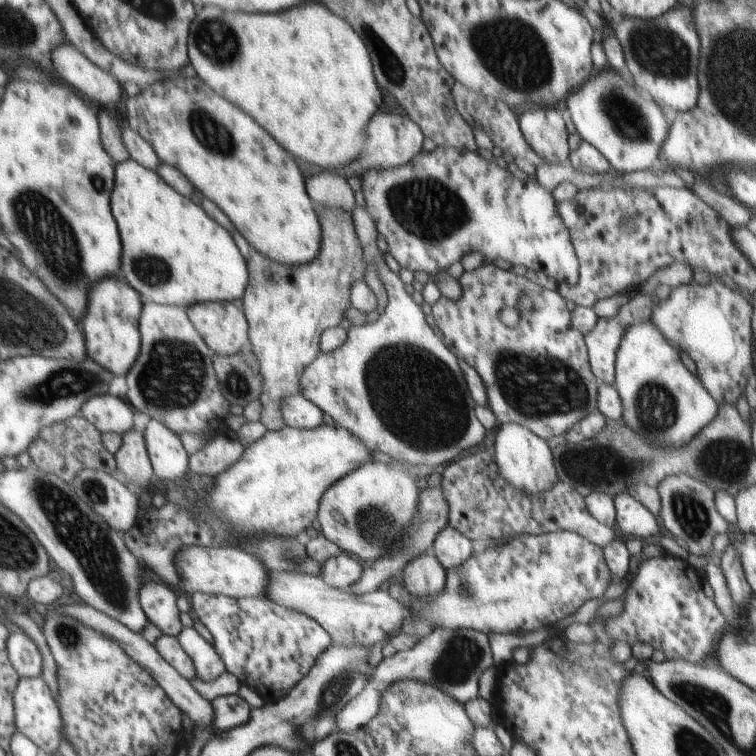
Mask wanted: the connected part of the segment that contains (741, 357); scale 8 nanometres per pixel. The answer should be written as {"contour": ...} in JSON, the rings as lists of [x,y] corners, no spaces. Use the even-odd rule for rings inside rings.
{"contour":[[[713,278],[707,284],[691,281],[673,287],[666,300],[655,300],[649,320],[677,351],[694,360],[704,388],[716,396],[718,404],[736,404],[738,398],[744,396],[750,376],[754,376],[752,348],[748,356],[748,342],[752,346],[750,318],[752,304],[742,292],[732,290],[732,286],[720,278]],[[724,342],[730,350],[722,348]],[[728,358],[738,358],[738,362],[726,362]]]}

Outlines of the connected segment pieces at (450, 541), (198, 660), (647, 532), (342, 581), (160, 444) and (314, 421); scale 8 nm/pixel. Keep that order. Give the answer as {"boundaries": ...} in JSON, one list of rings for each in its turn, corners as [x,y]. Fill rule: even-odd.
{"boundaries":[[[[450,525],[436,535],[431,551],[436,555],[440,564],[448,569],[456,568],[474,553],[475,544]]],[[[186,627],[179,636],[182,646],[194,659],[197,676],[206,682],[218,680],[226,674],[227,664],[224,662],[218,649],[210,644],[194,627]]],[[[617,494],[613,497],[617,512],[618,528],[628,537],[646,540],[648,536],[658,534],[658,522],[648,508],[644,508],[630,494]]],[[[343,552],[334,559],[330,559],[324,566],[321,576],[327,580],[327,583],[346,590],[350,590],[350,586],[353,585],[363,573],[360,562],[346,552]]],[[[156,419],[149,423],[145,432],[157,476],[164,482],[187,478],[191,472],[191,454],[180,435]]],[[[294,395],[283,400],[283,413],[290,427],[315,429],[324,424],[324,411],[306,396]]]]}

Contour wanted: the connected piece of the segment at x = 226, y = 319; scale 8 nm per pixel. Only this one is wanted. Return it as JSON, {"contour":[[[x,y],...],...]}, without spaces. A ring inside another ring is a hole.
{"contour":[[[207,302],[188,308],[196,328],[218,355],[235,355],[252,347],[251,322],[236,302]]]}

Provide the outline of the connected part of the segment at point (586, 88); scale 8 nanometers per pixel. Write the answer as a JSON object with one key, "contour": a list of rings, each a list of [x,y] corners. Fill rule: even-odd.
{"contour":[[[607,64],[596,78],[583,84],[580,92],[570,92],[563,105],[570,112],[581,140],[595,145],[610,161],[613,171],[624,174],[647,171],[658,162],[658,152],[663,148],[670,124],[666,126],[660,105],[634,84],[628,67],[616,72]]]}

